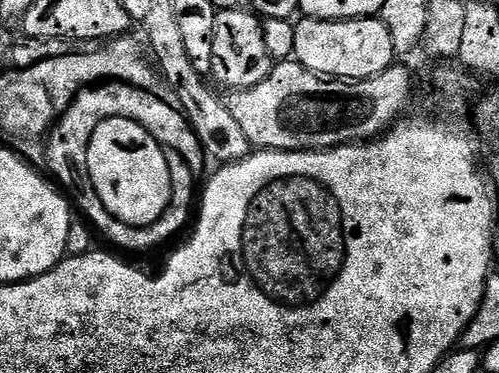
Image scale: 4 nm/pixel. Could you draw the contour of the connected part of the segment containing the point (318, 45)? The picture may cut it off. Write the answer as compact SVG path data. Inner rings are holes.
M299 18L294 23L294 54L293 58L304 65L312 73L327 79L353 81L356 79L371 79L384 73L389 67L395 66L396 56L392 45L392 33L388 33L381 18L369 19L308 19Z

